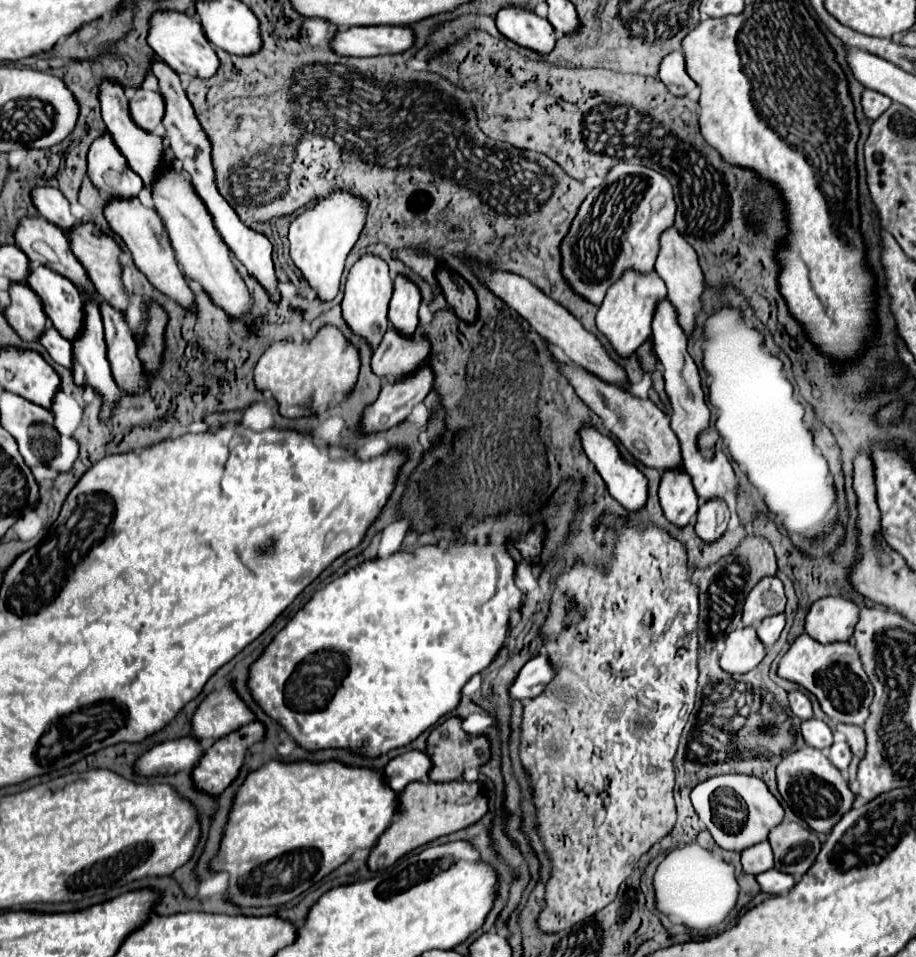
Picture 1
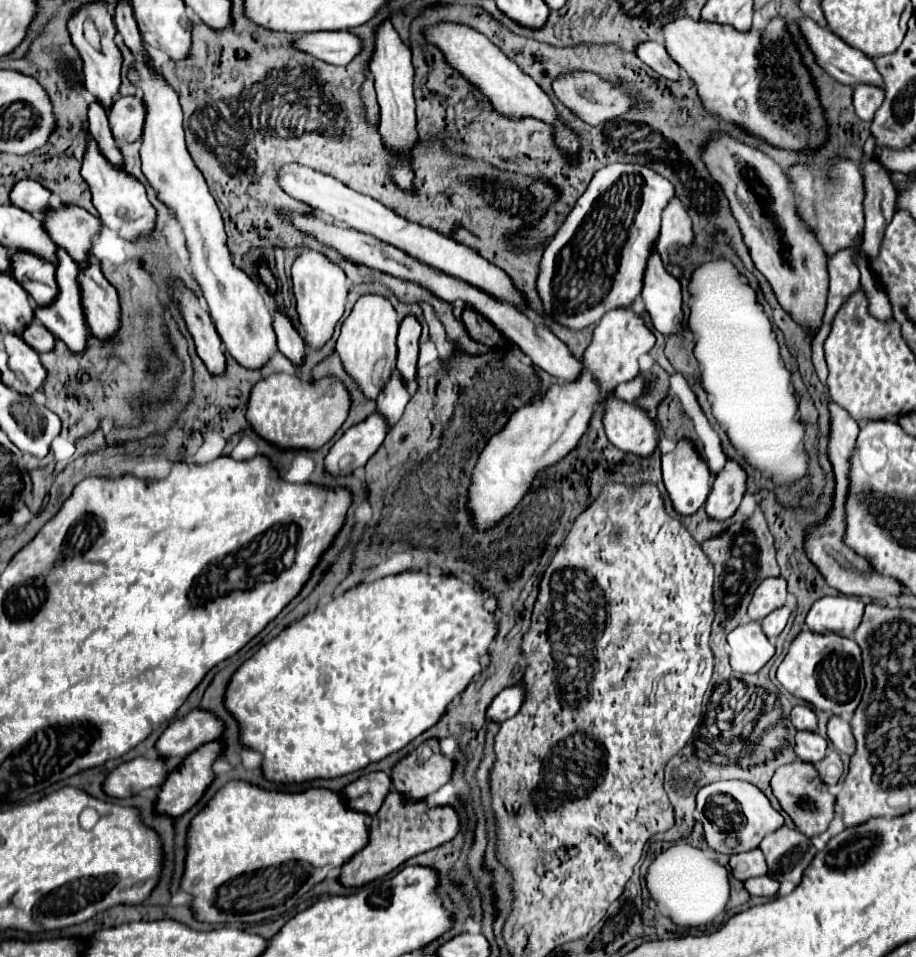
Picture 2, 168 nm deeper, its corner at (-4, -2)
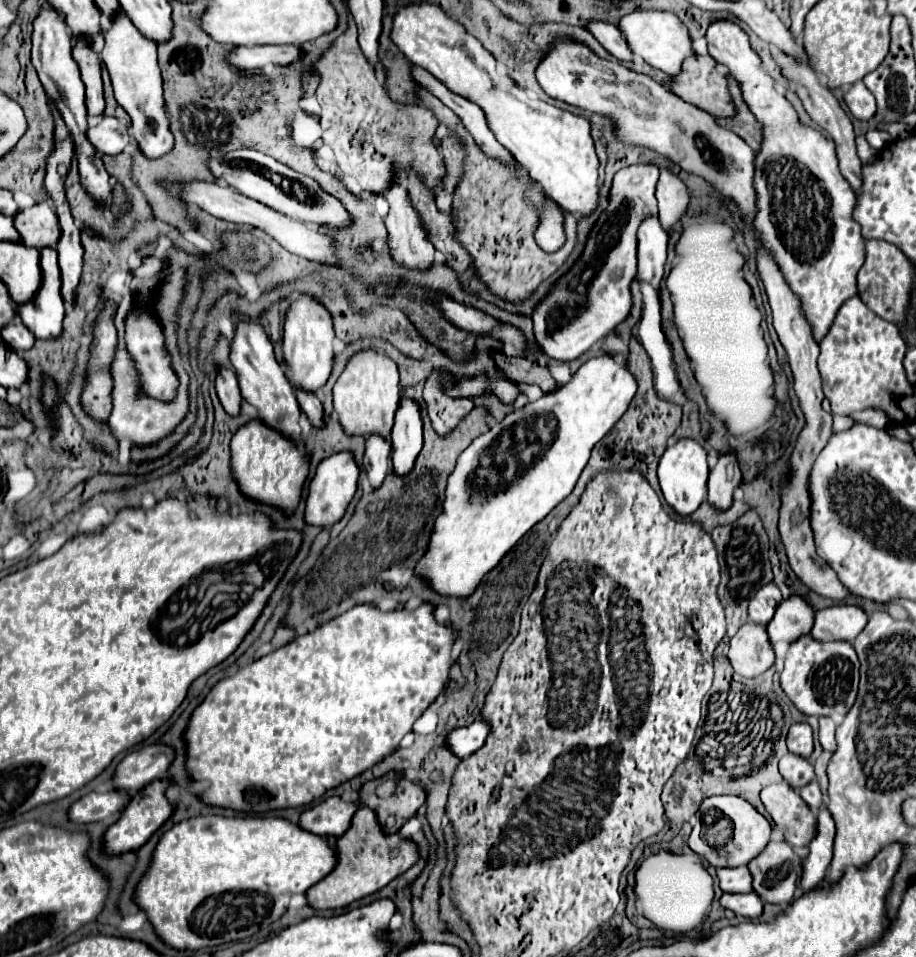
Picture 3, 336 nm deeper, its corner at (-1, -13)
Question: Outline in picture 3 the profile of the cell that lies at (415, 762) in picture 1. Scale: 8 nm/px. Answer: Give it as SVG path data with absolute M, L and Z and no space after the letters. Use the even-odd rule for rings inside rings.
M328 797L300 813L300 827L308 833L316 833L320 837L340 837L348 827L350 819L356 813L356 803L346 803L340 797Z

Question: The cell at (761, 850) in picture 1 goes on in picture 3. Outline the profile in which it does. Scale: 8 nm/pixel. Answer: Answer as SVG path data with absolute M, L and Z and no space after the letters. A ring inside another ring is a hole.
M746 867L718 869L718 885L724 893L750 893L752 877Z

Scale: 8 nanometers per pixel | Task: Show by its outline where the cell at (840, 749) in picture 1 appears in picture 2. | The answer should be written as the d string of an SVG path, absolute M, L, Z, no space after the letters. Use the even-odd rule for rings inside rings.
M831 750L831 752L817 764L817 768L819 768L819 774L821 774L823 782L829 784L829 786L835 786L835 784L839 782L839 778L843 776L843 760L841 760L841 756L839 756L837 750Z

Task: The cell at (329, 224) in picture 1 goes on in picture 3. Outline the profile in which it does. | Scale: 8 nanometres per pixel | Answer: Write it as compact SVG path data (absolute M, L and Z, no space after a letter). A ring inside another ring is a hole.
M298 295L290 311L286 315L284 323L284 361L288 363L288 381L296 389L308 389L308 393L318 391L330 377L332 371L332 357L334 357L334 329L332 329L332 319L328 311L324 309L322 303L318 303L310 295Z

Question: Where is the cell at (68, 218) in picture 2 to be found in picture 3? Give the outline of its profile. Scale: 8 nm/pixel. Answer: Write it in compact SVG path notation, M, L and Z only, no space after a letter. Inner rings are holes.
M46 201L22 209L14 217L14 225L26 247L36 247L36 249L54 247L60 239L58 217L54 213L54 207Z

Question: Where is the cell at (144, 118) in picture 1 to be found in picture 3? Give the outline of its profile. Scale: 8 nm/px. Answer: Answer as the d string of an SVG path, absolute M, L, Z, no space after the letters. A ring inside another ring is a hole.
M102 117L96 127L88 129L88 141L102 155L118 155L130 143L128 123L116 117Z

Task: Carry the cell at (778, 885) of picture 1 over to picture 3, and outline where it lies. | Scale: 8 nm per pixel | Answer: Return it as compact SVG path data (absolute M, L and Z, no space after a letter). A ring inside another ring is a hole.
M752 891L752 893L722 893L722 897L718 899L718 903L724 907L724 909L730 909L734 911L736 915L742 915L742 917L748 917L748 919L756 919L762 915L762 899Z

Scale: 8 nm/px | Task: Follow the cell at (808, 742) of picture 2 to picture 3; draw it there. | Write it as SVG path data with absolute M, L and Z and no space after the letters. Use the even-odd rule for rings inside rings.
M788 753L780 759L780 775L784 777L784 781L788 781L788 785L794 785L794 789L798 791L814 779L814 769L806 759Z

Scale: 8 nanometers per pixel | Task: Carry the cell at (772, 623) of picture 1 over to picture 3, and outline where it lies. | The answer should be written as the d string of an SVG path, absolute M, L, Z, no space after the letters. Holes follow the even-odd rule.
M800 595L784 599L776 609L774 619L768 623L770 641L792 643L802 635L810 633L814 625L814 613L816 609L812 609L812 605L808 605L808 601L804 601L804 597Z

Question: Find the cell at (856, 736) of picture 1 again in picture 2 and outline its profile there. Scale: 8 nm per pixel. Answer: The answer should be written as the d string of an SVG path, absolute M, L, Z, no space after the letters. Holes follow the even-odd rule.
M831 716L827 724L827 736L833 746L849 756L855 754L855 736L851 734L851 724L839 716Z

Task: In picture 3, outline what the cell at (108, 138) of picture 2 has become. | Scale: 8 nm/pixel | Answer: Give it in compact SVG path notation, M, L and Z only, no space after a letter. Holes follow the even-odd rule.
M84 37L80 41L74 41L72 47L72 57L80 69L80 77L86 85L86 107L88 115L102 115L104 111L104 95L102 95L102 79L100 79L100 59L98 53L94 51Z

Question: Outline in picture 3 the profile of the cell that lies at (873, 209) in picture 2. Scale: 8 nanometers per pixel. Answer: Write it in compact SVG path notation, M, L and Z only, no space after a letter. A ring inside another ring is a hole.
M772 51L770 53L772 59L776 61L776 65L780 67L780 73L782 77L788 81L788 83L796 83L796 95L798 99L802 101L806 113L810 115L810 119L820 125L824 131L828 131L828 135L832 137L834 145L836 145L836 157L838 157L838 167L840 167L840 173L844 175L844 179L850 183L852 189L858 189L862 179L860 179L860 157L856 155L856 143L854 143L854 129L852 129L852 123L848 119L848 115L842 111L838 99L832 95L832 91L828 87L824 87L818 79L818 75L806 65L802 63L800 59L794 59L794 57L788 57L786 53L780 53L780 51Z

